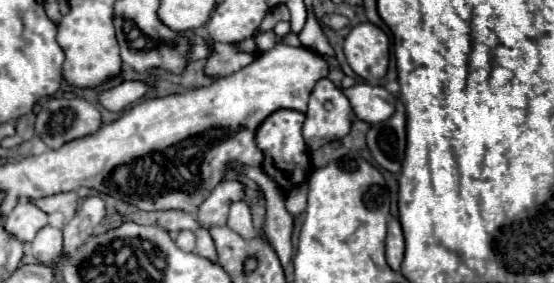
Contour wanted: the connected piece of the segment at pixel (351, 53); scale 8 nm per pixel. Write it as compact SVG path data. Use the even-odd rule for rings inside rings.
M371 22L357 24L345 38L343 52L357 76L367 82L377 82L387 74L389 38Z

